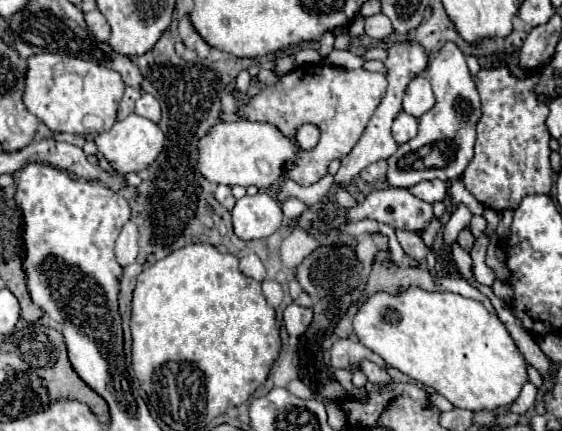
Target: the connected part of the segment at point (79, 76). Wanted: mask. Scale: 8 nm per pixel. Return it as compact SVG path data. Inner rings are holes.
M42 52L28 58L24 104L52 132L70 132L80 136L100 134L114 126L124 88L126 86L116 70L82 58Z

